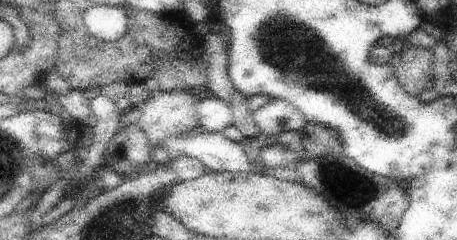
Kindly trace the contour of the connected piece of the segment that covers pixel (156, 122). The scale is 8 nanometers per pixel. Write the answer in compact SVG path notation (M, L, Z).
M188 90L159 91L139 107L141 115L137 123L151 145L158 148L158 143L170 135L190 132L201 125L198 103Z

